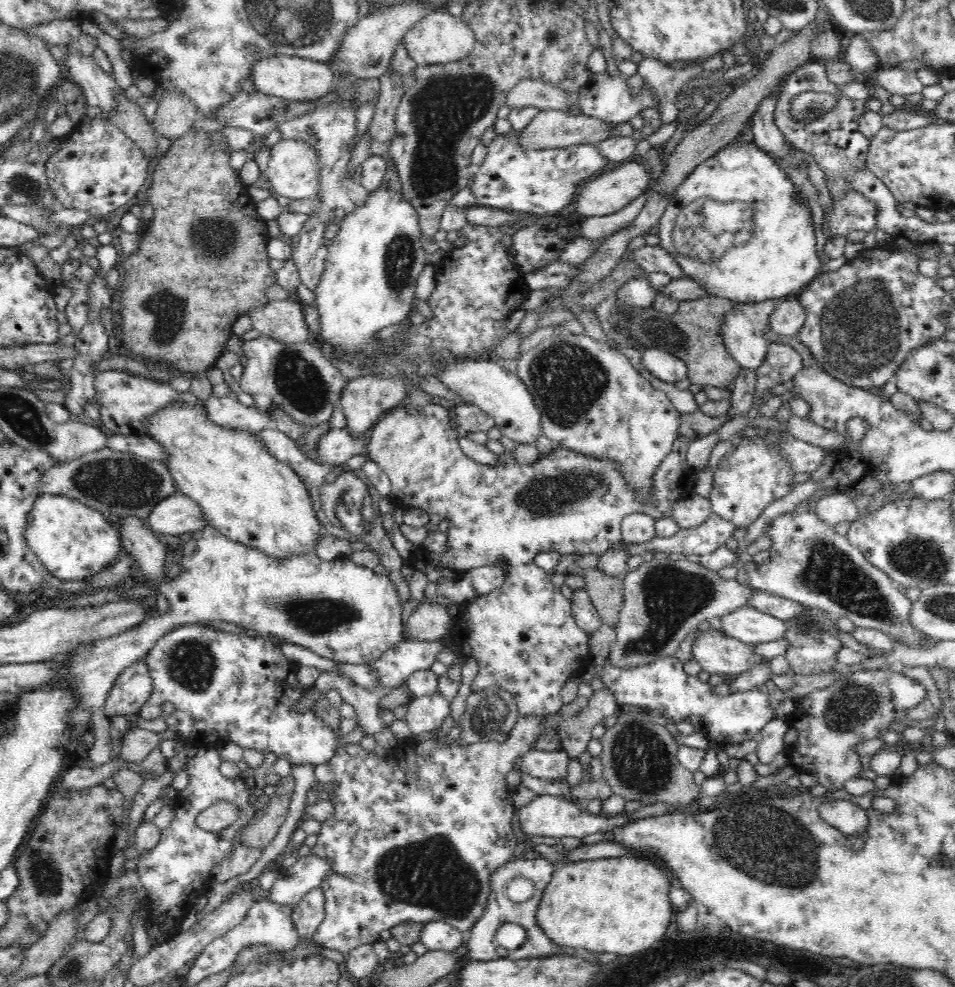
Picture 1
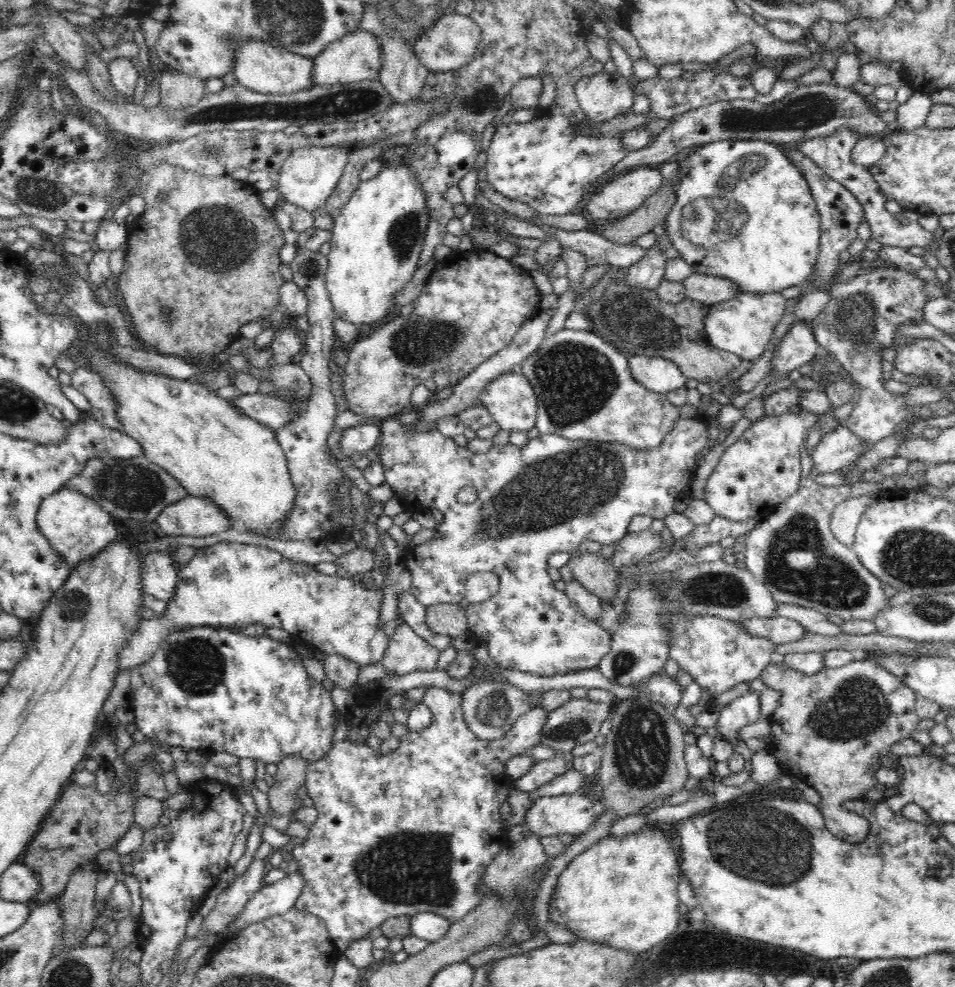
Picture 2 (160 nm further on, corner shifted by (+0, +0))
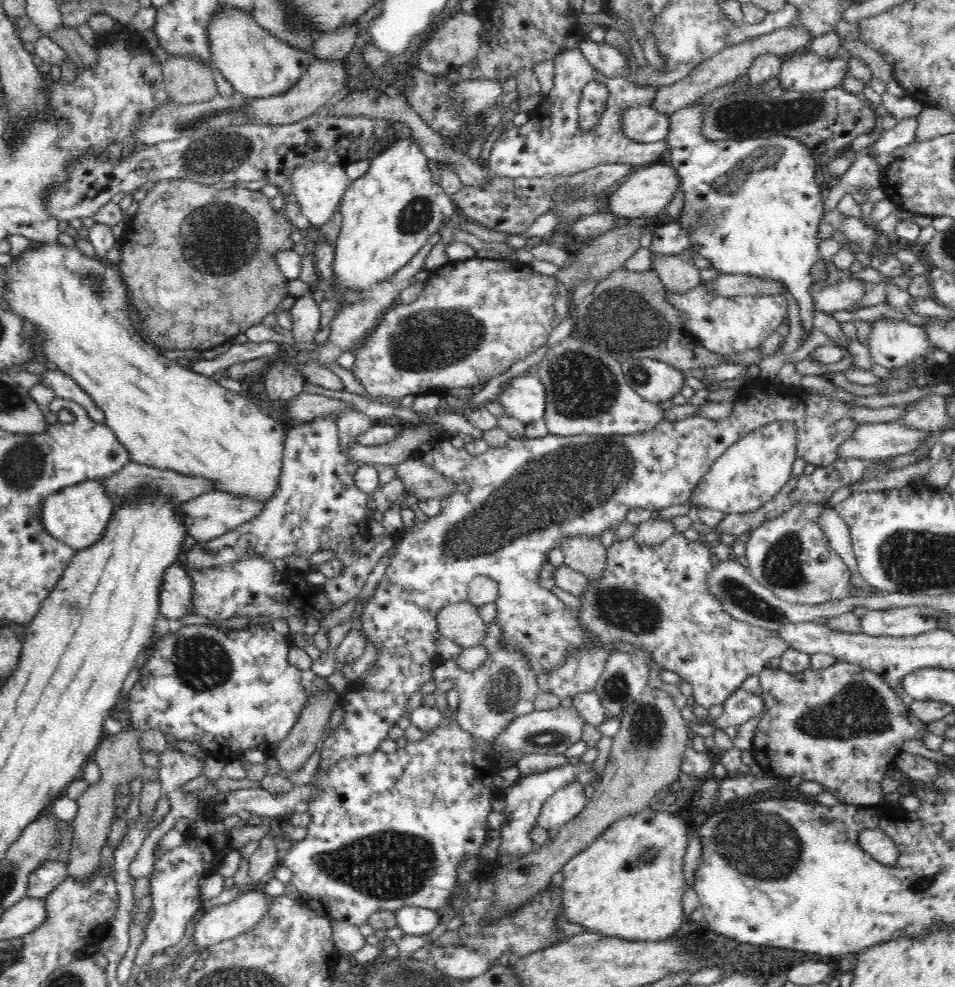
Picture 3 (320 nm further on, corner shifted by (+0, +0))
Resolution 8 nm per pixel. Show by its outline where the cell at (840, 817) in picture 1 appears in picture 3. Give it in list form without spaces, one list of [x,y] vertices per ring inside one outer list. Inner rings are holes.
[[[837,662],[832,664],[832,666],[828,666],[828,668],[810,668],[802,672],[795,672],[794,674],[782,670],[780,667],[777,669],[766,667],[759,672],[759,682],[762,687],[761,695],[765,701],[767,712],[758,721],[753,738],[753,748],[750,750],[755,762],[759,764],[764,772],[783,778],[786,781],[792,778],[792,776],[801,776],[803,780],[814,780],[814,782],[824,785],[826,791],[831,792],[842,803],[856,806],[884,805],[884,796],[882,796],[880,782],[888,775],[895,762],[895,758],[902,751],[902,743],[905,740],[922,739],[928,732],[927,724],[918,720],[910,712],[909,704],[904,704],[902,698],[897,695],[897,692],[885,680],[882,680],[880,676],[872,671],[862,668],[860,665]]]

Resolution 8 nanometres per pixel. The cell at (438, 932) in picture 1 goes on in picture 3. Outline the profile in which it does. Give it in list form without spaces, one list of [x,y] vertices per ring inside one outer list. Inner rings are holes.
[[[404,906],[404,908],[396,910],[395,914],[398,927],[406,935],[427,935],[440,923],[440,918],[436,915],[436,912],[428,908]]]

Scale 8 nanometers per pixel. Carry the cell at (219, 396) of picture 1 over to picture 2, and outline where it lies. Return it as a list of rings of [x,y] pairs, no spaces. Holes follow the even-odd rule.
[[[264,393],[241,394],[232,401],[232,407],[240,413],[256,420],[258,423],[277,433],[284,425],[296,419],[296,409],[285,399]]]

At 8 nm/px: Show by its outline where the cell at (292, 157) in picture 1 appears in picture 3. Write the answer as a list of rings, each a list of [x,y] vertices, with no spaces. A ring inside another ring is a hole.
[[[310,160],[300,164],[292,172],[292,196],[300,203],[302,214],[314,228],[325,226],[333,218],[332,214],[341,206],[349,182],[344,164],[327,164],[323,160]]]

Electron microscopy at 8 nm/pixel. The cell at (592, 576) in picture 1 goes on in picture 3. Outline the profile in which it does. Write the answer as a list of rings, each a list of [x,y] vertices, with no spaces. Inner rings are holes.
[[[576,535],[561,544],[564,564],[589,580],[602,580],[608,558],[607,549],[598,536]]]

